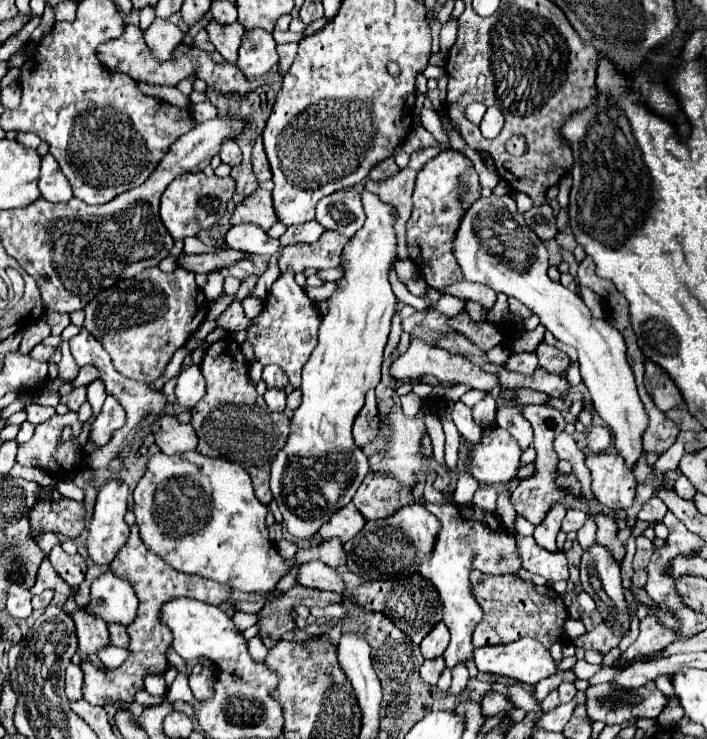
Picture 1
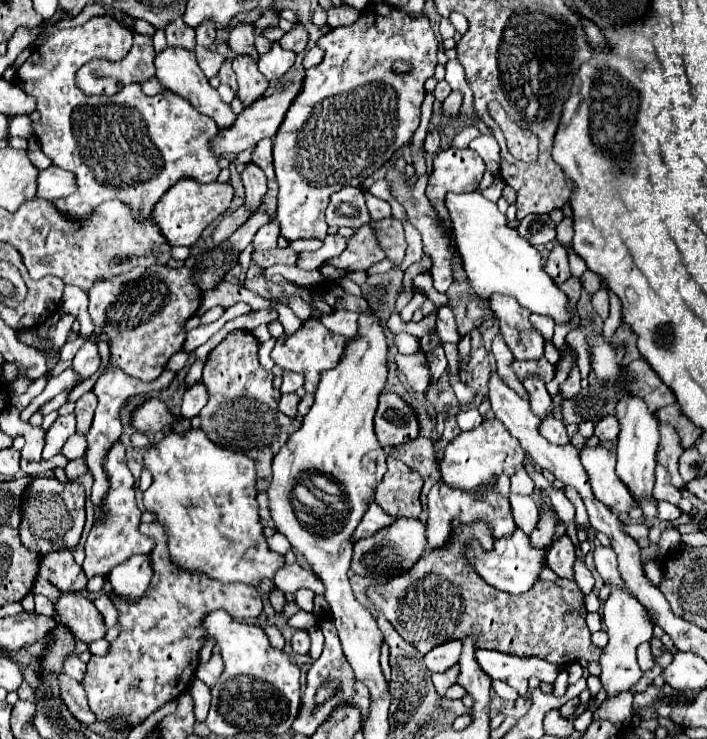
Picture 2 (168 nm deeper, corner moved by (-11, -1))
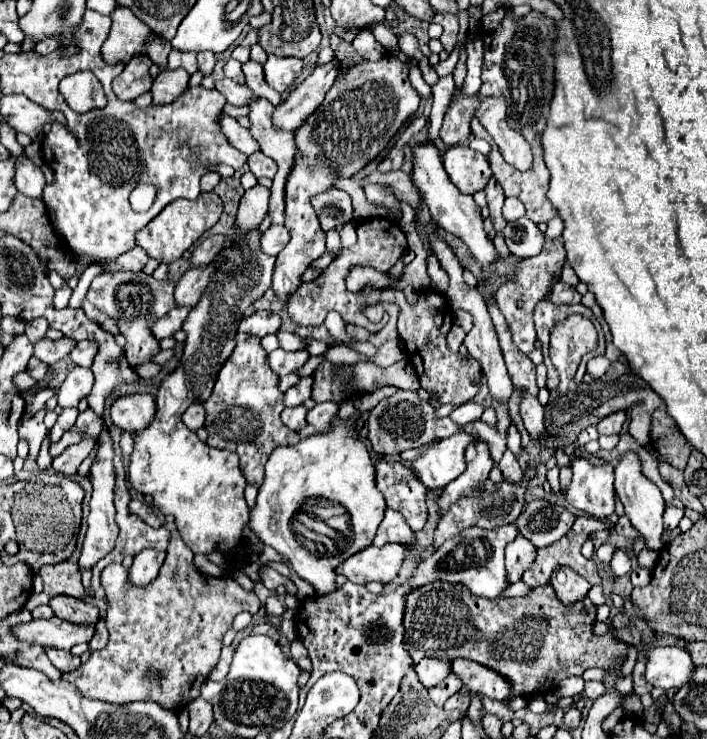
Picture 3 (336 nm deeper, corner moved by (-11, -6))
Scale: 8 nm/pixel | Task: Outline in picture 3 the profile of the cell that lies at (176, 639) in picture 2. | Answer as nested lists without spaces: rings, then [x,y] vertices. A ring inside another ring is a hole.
[[[174,531],[166,561],[150,585],[132,585],[128,581],[127,569],[121,563],[108,565],[101,573],[101,583],[108,597],[106,625],[110,631],[110,641],[104,649],[92,651],[90,659],[76,671],[62,673],[62,679],[74,683],[82,695],[104,703],[124,705],[132,701],[154,701],[170,711],[180,711],[192,703],[200,695],[200,685],[206,681],[208,671],[216,667],[216,659],[220,657],[222,649],[222,637],[232,627],[234,617],[243,611],[254,615],[262,605],[254,591],[244,591],[230,577],[208,577],[196,571],[192,563],[194,553],[188,551],[178,531]]]

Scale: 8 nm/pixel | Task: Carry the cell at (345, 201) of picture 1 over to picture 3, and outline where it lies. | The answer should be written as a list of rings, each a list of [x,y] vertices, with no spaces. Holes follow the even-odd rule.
[[[328,189],[320,195],[314,195],[312,207],[320,219],[322,231],[328,231],[328,229],[334,229],[336,225],[344,225],[352,221],[352,203],[344,191]]]

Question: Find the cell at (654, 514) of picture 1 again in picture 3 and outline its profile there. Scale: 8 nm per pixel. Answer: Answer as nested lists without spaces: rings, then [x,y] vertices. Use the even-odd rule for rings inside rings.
[[[666,507],[666,511],[664,511],[664,529],[676,529],[678,527],[678,523],[680,523],[680,519],[682,519],[682,509],[676,509],[676,507]]]

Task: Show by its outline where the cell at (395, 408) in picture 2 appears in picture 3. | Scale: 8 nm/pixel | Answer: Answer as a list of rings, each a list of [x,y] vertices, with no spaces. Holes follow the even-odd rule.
[[[396,391],[394,395],[382,399],[368,417],[368,441],[372,451],[378,455],[396,455],[404,449],[418,449],[432,441],[446,439],[458,431],[460,425],[456,425],[450,417],[438,419],[434,407],[422,401],[414,391]]]

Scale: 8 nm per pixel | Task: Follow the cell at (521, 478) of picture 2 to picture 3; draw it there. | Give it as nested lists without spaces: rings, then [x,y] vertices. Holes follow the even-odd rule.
[[[506,449],[504,451],[504,457],[500,459],[500,463],[498,463],[498,467],[502,469],[502,475],[508,475],[508,479],[522,479],[522,477],[518,477],[518,475],[522,475],[522,469],[520,469],[520,465],[518,465],[518,459],[516,459],[516,455],[510,451],[510,449]]]

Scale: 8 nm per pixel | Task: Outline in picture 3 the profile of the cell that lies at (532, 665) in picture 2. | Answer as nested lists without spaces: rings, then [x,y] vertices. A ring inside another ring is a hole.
[[[454,659],[450,661],[450,671],[458,675],[464,687],[468,687],[476,695],[486,695],[490,699],[510,697],[510,683],[502,675],[480,663],[472,663],[468,659]]]

